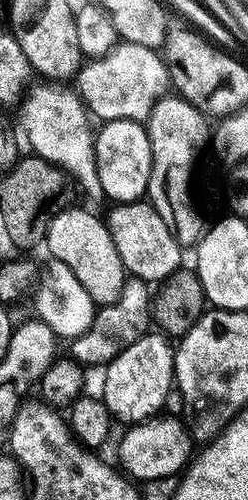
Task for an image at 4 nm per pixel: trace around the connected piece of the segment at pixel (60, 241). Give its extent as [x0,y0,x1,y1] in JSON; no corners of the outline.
[45,206,129,306]

